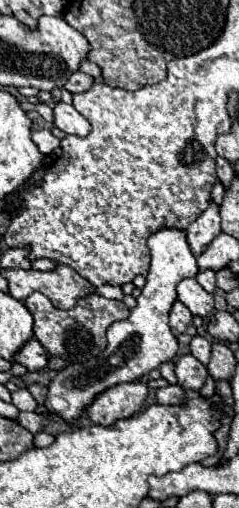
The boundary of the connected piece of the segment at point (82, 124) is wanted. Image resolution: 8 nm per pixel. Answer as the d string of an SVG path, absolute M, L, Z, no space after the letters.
M56 102L54 106L54 122L56 128L60 128L66 134L74 134L74 136L86 136L90 132L90 124L88 120L76 112L74 106L64 104L64 102Z

